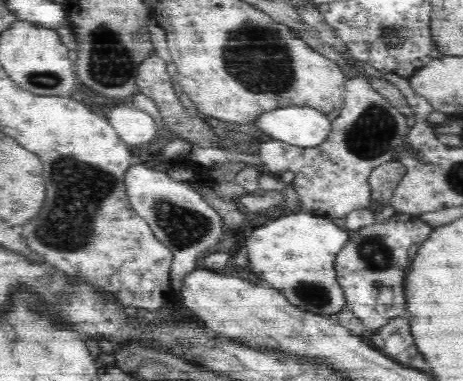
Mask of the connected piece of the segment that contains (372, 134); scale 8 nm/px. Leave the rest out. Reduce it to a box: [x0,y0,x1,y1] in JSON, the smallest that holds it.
[240,43,409,220]

